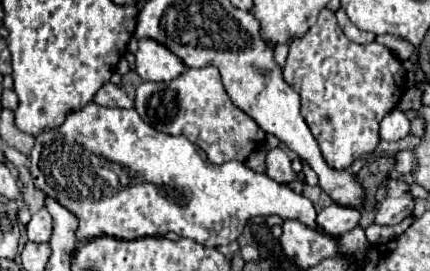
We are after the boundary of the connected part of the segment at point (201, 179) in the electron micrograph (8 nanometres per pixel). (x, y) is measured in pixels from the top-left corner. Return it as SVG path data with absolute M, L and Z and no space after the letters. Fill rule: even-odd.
M87 103L79 111L69 111L65 121L57 129L41 131L35 137L29 161L35 189L43 191L57 203L63 203L63 207L67 207L79 219L79 241L101 235L117 239L139 239L173 231L179 237L201 243L203 247L219 247L233 243L243 233L245 223L257 215L279 215L281 219L297 219L307 227L317 229L317 213L307 197L297 195L287 185L281 185L267 175L245 167L241 161L229 161L221 165L211 163L201 147L193 145L183 135L173 137L155 131L139 117L135 109L111 109L97 103ZM113 163L127 171L129 183L121 183L121 179L113 173ZM169 191L189 191L189 195L167 195Z

